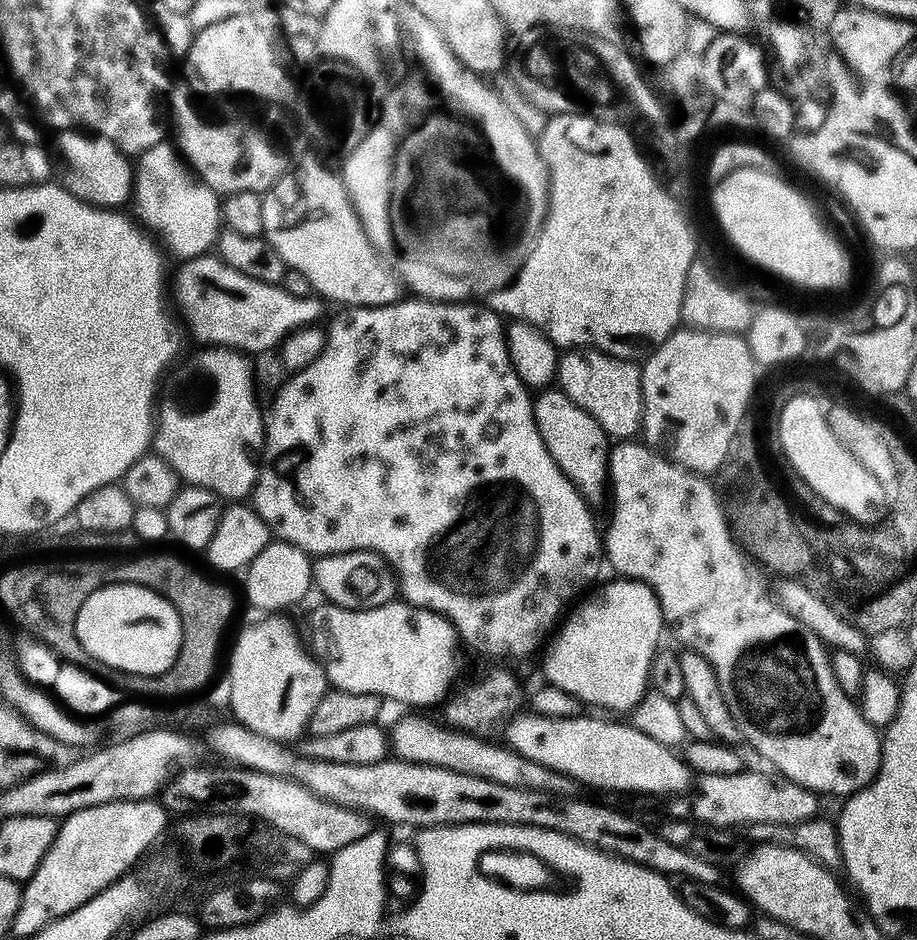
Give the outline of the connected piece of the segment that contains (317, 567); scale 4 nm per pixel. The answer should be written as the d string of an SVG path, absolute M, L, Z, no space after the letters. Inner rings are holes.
M343 552L313 559L312 582L315 591L320 591L327 603L354 610L393 603L398 592L395 575L388 563L371 552Z

